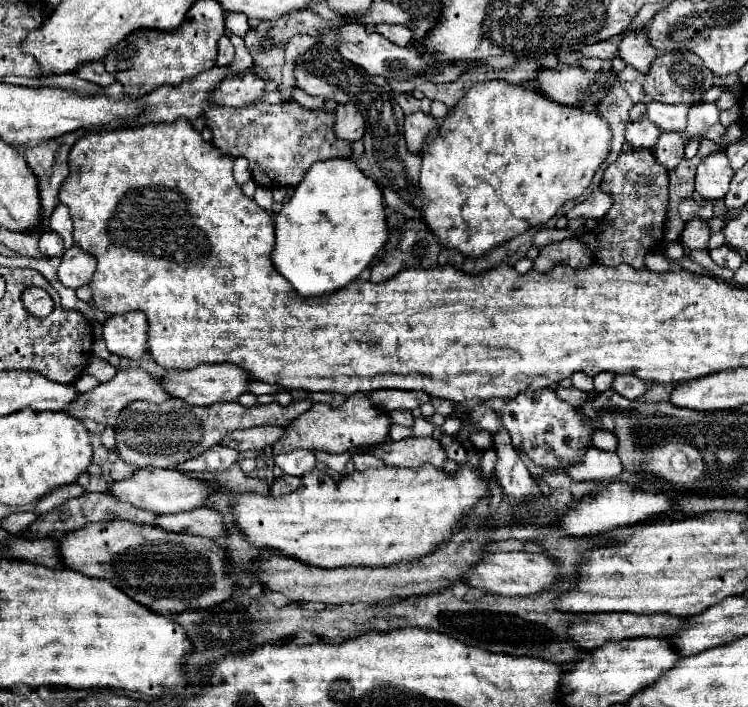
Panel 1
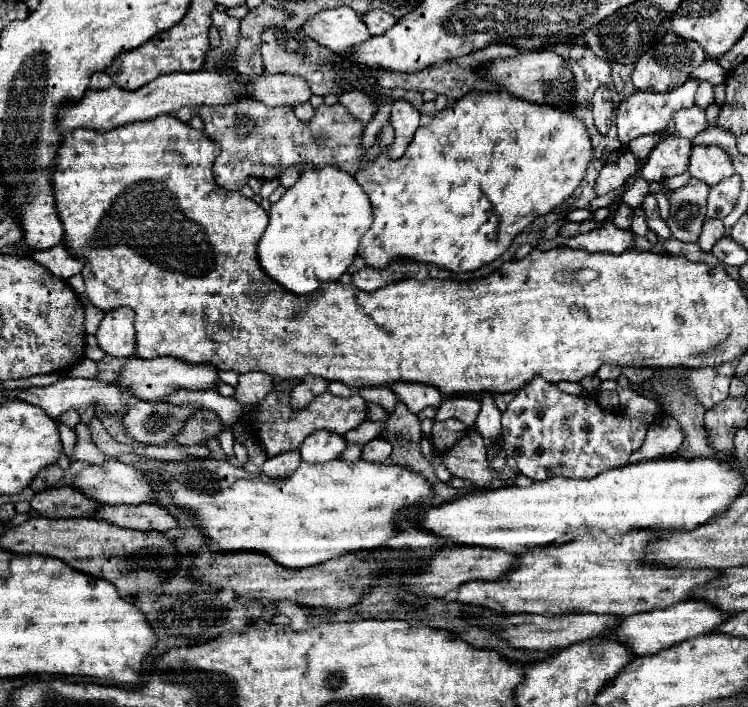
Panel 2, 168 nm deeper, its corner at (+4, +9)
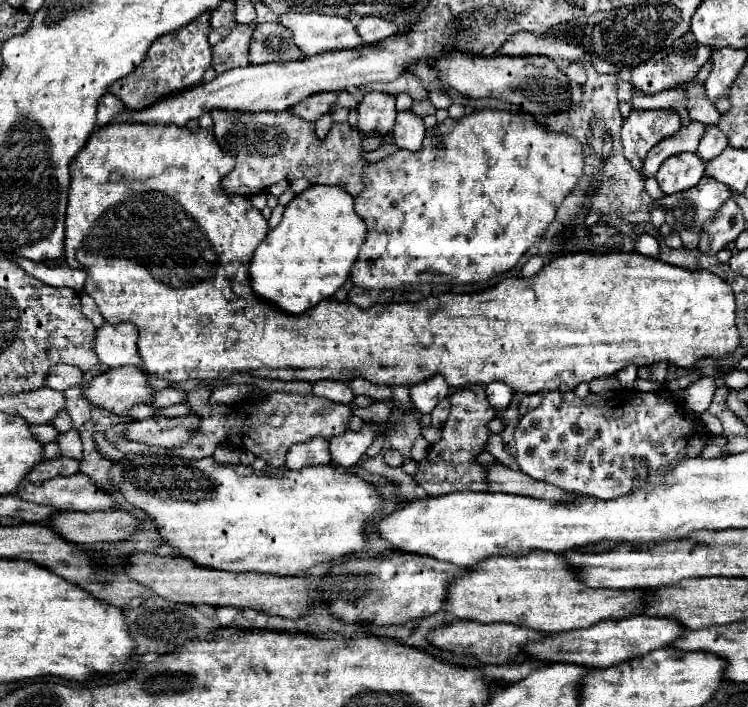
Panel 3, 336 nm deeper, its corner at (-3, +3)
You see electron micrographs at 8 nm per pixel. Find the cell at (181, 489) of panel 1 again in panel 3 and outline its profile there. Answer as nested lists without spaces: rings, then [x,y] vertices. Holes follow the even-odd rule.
[[[80,472],[66,478],[52,478],[52,482],[24,482],[16,494],[18,498],[34,504],[44,504],[54,510],[94,512],[114,508],[112,494],[98,490],[92,480]]]

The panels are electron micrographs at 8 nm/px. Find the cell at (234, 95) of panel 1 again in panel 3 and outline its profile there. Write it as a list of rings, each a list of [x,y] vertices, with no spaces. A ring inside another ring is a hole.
[[[320,92],[320,94],[312,94],[310,98],[298,102],[296,106],[290,108],[292,114],[308,120],[308,122],[316,122],[318,118],[322,118],[324,114],[328,114],[332,110],[332,106],[336,104],[338,94],[336,92]]]

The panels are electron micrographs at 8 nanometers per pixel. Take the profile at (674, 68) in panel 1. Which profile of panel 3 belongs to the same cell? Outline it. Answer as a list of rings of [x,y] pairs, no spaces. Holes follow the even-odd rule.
[[[688,32],[682,38],[678,38],[670,48],[658,52],[648,62],[642,62],[640,66],[636,66],[632,70],[632,86],[638,92],[644,92],[644,94],[658,94],[662,90],[668,90],[668,88],[678,86],[680,82],[690,82],[690,80],[696,78],[698,70],[710,58],[710,54],[712,54],[712,48],[710,46],[704,46],[704,44],[698,44],[692,38],[692,32]]]

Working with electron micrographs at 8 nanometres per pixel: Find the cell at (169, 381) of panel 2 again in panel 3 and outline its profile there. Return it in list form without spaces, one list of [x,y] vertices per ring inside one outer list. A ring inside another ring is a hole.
[[[106,368],[84,384],[82,396],[96,408],[112,414],[126,414],[134,404],[144,404],[154,390],[146,384],[148,374],[138,368]]]

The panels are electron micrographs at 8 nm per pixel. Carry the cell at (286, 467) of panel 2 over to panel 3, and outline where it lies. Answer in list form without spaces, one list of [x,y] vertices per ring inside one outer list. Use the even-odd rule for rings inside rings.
[[[312,438],[310,442],[296,444],[290,448],[286,456],[286,466],[290,470],[300,470],[304,466],[318,466],[318,464],[330,464],[328,454],[328,440],[326,438]]]

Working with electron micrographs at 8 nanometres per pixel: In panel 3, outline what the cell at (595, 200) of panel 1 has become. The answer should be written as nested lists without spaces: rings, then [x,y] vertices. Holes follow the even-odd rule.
[[[690,122],[688,126],[682,126],[674,136],[662,140],[646,158],[644,162],[644,168],[642,168],[642,174],[644,176],[654,176],[660,168],[660,164],[674,156],[674,154],[682,154],[682,152],[692,152],[696,154],[696,146],[700,142],[700,138],[704,136],[704,130],[706,130],[706,124],[700,124],[700,122]]]

